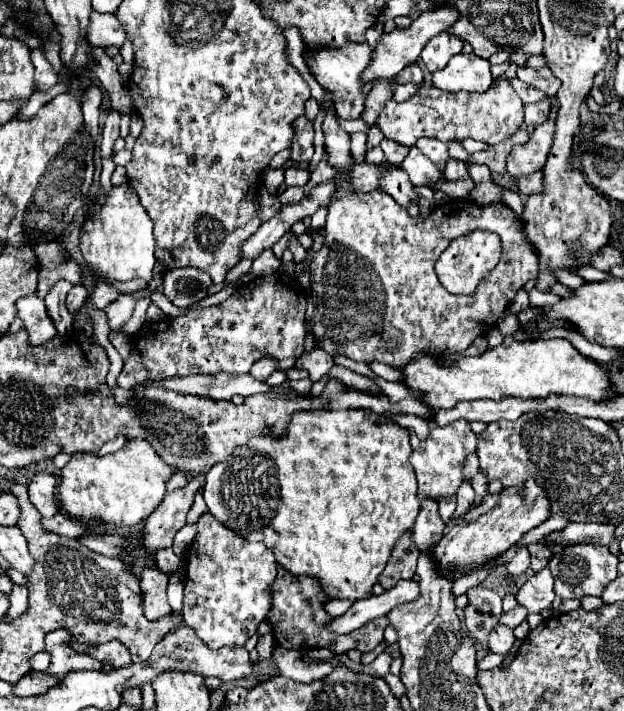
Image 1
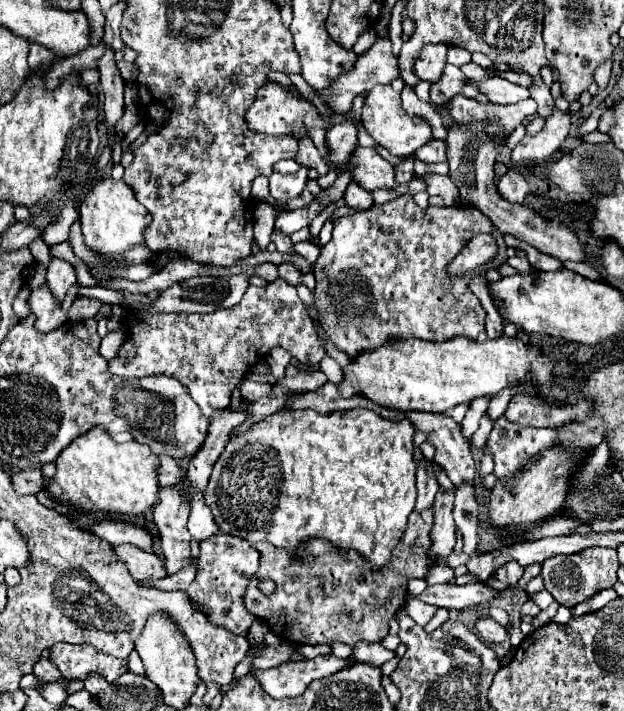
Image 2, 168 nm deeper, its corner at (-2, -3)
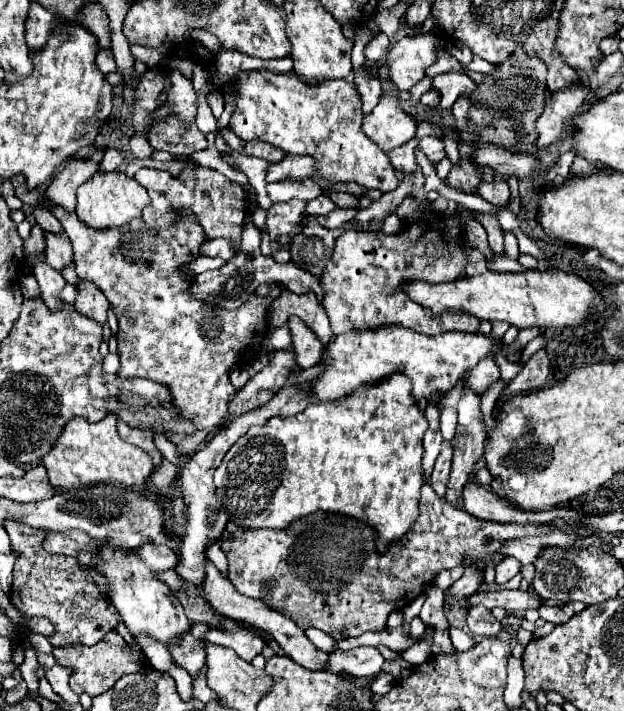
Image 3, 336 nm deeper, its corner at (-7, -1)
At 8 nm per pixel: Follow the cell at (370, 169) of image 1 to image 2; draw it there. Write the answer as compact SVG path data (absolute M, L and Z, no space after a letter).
M316 198L316 202L308 208L300 208L300 210L288 210L288 212L282 212L278 218L276 218L276 228L282 230L284 234L292 234L300 228L306 228L310 226L310 222L320 214L322 206L320 206L320 200Z

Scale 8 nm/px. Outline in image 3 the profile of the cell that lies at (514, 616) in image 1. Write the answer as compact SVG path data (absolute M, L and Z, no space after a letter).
M573 602L573 604L563 604L563 606L539 606L539 616L547 622L553 624L563 624L567 620L571 620L575 614L579 614L581 610L585 610L587 604L583 602Z

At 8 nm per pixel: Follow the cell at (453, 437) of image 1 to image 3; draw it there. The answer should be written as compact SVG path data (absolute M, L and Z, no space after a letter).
M501 354L501 358L497 358L497 366L501 370L501 380L503 382L513 380L519 374L519 370L521 370L521 366L517 362L507 362L507 358L503 354Z

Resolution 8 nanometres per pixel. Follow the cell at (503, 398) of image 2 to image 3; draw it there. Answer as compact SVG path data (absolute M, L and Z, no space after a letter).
M537 336L537 338L533 338L525 348L523 348L523 352L521 352L521 358L519 358L519 364L521 366L525 366L525 362L537 352L537 350L541 350L545 346L545 340L541 338L541 336Z

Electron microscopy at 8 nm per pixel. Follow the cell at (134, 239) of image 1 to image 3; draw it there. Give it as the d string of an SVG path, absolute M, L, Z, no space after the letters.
M123 170L115 172L97 172L91 180L79 186L75 214L79 220L93 230L109 230L115 226L125 226L133 218L139 218L143 208L149 204L147 190L135 180L125 176Z

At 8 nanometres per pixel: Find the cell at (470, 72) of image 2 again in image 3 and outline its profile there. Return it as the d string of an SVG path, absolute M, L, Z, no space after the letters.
M441 50L437 56L437 62L426 70L426 75L434 78L439 74L450 71L463 73L464 68L456 58L452 57L448 52Z

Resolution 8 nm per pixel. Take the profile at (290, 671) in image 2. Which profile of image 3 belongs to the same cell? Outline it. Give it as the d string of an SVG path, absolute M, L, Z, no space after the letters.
M355 648L349 652L337 650L329 654L327 672L335 672L335 674L351 674L351 676L375 676L381 666L383 666L385 658L381 656L381 652L377 648Z

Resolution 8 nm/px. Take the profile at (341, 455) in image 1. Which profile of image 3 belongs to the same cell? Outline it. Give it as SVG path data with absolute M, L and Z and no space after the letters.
M393 374L385 378L379 386L371 388L359 388L351 396L333 400L333 402L313 402L307 406L307 410L289 416L289 418L271 418L263 426L251 426L245 436L241 436L225 454L221 466L215 472L215 486L217 486L217 498L223 504L223 510L227 510L229 522L237 522L237 526L247 526L247 528L271 528L271 530L285 530L291 526L291 522L305 518L305 514L313 512L333 512L333 514L343 514L349 518L359 518L361 522L367 522L377 534L377 548L385 552L393 542L399 542L409 528L413 526L415 518L419 516L419 498L421 484L423 484L422 458L423 458L423 434L427 430L427 420L415 400L411 398L411 382L405 374Z

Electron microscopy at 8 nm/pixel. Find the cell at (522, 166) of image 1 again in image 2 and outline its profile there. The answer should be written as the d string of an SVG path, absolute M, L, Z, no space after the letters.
M554 108L554 112L544 120L544 128L538 134L534 136L524 134L520 144L512 150L512 162L516 166L522 166L548 160L554 152L560 150L562 142L568 136L568 130L570 130L570 114Z

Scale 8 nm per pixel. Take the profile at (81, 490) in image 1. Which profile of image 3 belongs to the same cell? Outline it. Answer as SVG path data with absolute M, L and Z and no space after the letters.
M107 414L101 422L87 422L85 418L73 418L61 438L55 442L53 450L43 458L43 464L49 474L49 482L61 490L71 488L87 488L97 484L121 484L129 488L145 490L151 472L153 462L151 458L139 448L129 442L123 442L117 434L117 416Z

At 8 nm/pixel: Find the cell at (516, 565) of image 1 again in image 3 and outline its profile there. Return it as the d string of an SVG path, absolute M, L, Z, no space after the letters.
M505 558L505 560L497 566L497 578L495 578L495 582L497 582L497 584L509 582L509 580L519 572L519 568L521 568L521 562L519 562L517 558Z

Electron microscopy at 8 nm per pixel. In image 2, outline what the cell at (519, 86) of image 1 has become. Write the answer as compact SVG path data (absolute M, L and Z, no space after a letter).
M490 78L490 80L482 80L482 82L472 82L472 84L476 84L478 92L486 94L488 102L492 102L492 104L514 104L514 102L520 102L530 96L526 88L512 84L508 80L502 80L502 78Z

